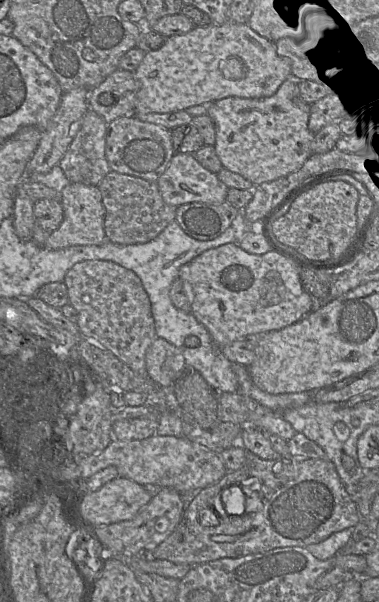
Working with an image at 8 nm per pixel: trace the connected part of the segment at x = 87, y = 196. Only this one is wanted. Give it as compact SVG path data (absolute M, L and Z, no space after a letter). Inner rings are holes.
M70 182L61 192L63 221L51 232L46 248L57 250L77 245L101 245L108 241L104 231L105 208L98 186Z

